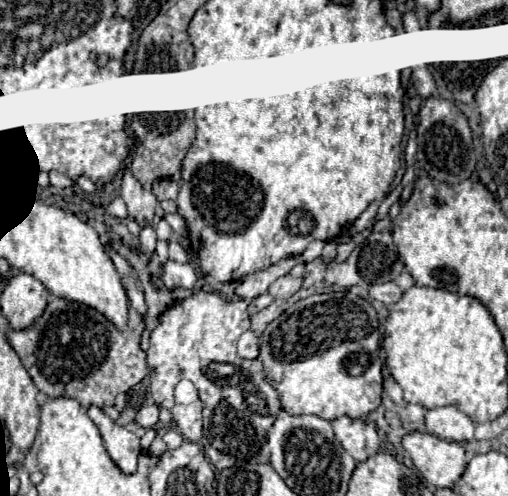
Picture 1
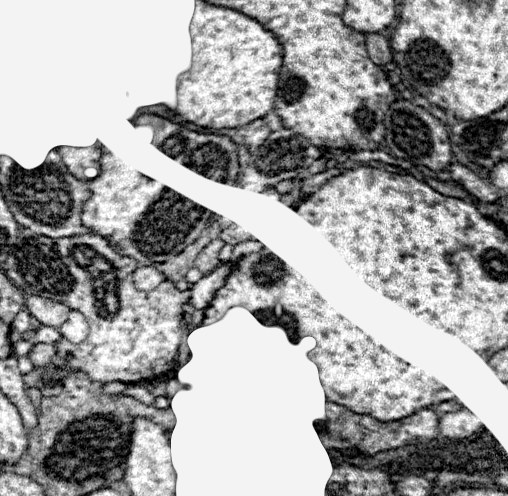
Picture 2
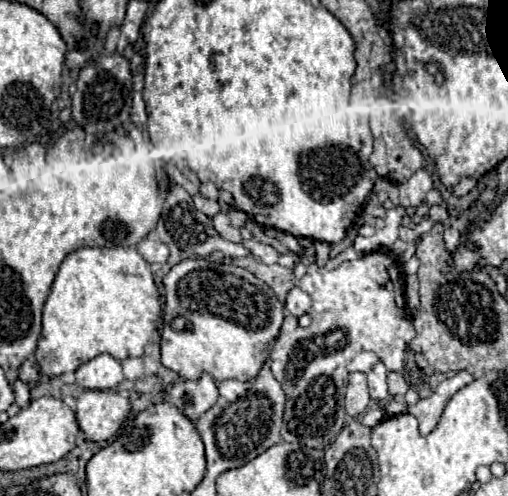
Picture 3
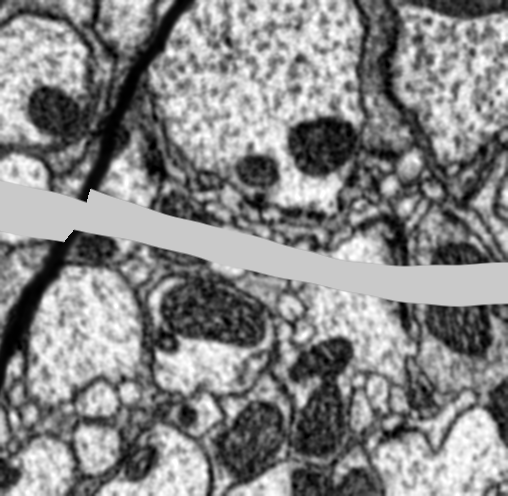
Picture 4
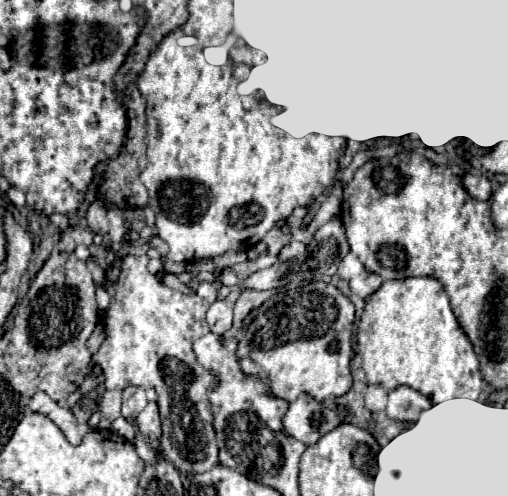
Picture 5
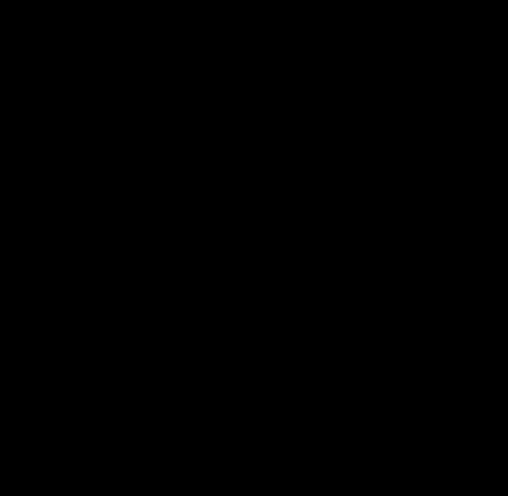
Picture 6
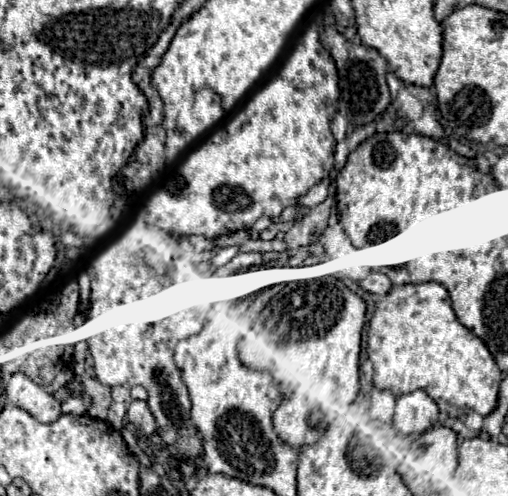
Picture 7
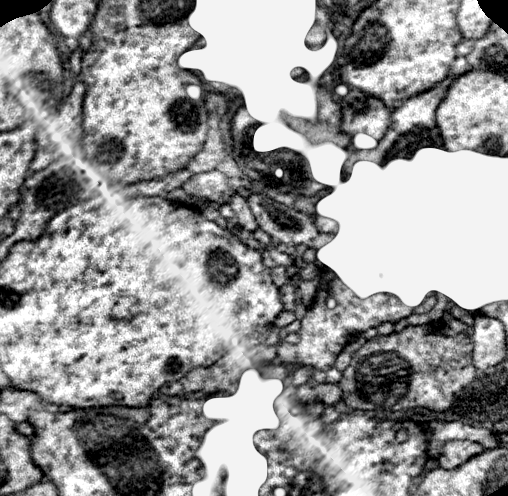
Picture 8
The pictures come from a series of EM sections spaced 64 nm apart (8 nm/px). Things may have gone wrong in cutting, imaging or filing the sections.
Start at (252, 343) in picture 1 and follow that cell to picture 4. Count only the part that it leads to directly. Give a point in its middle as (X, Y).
(289, 306)

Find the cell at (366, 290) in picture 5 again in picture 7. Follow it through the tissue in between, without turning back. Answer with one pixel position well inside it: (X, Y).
(377, 283)

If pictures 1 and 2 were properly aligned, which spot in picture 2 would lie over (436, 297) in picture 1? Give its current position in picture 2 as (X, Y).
(267, 91)

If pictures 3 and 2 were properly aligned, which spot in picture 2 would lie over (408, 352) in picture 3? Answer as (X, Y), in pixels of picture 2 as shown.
(74, 373)

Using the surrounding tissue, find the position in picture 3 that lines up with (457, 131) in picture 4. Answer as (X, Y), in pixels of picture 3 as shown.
(460, 157)

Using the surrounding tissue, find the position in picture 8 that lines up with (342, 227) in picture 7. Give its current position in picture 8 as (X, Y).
(195, 157)

